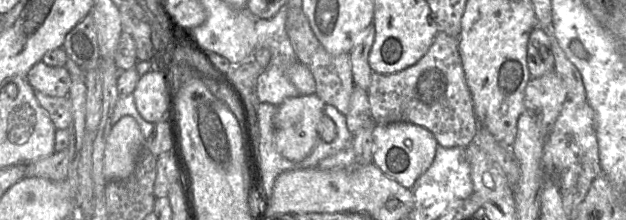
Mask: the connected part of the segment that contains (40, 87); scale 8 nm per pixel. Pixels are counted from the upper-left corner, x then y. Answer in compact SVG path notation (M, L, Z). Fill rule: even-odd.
M42 61L33 65L26 77L34 90L53 97L68 96L72 82L65 66L48 66Z

